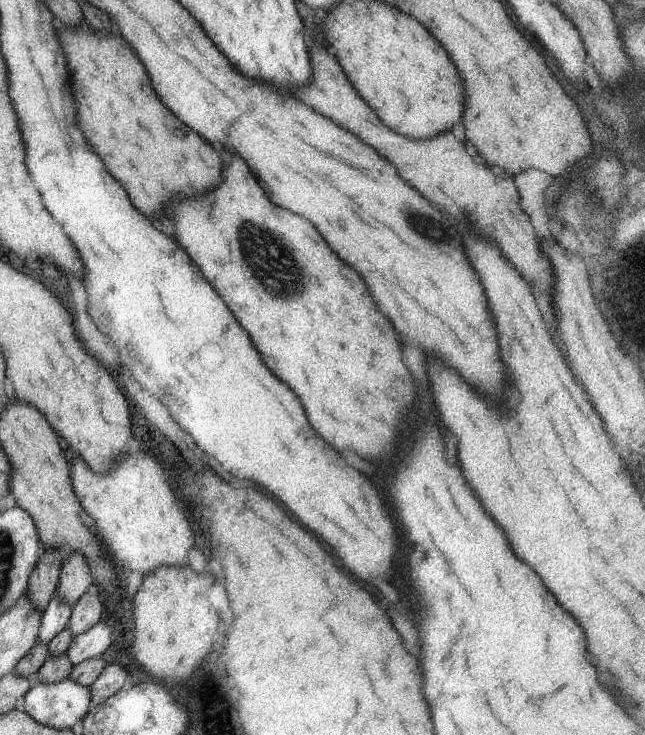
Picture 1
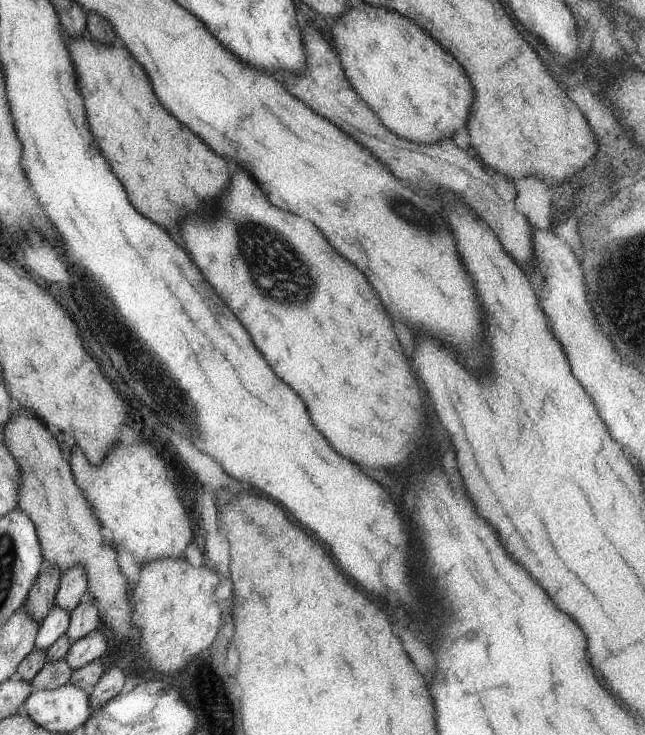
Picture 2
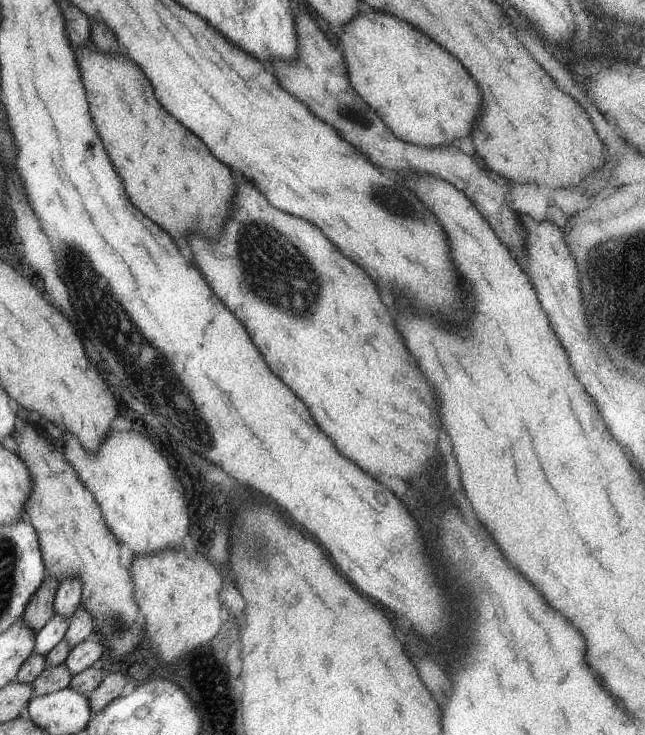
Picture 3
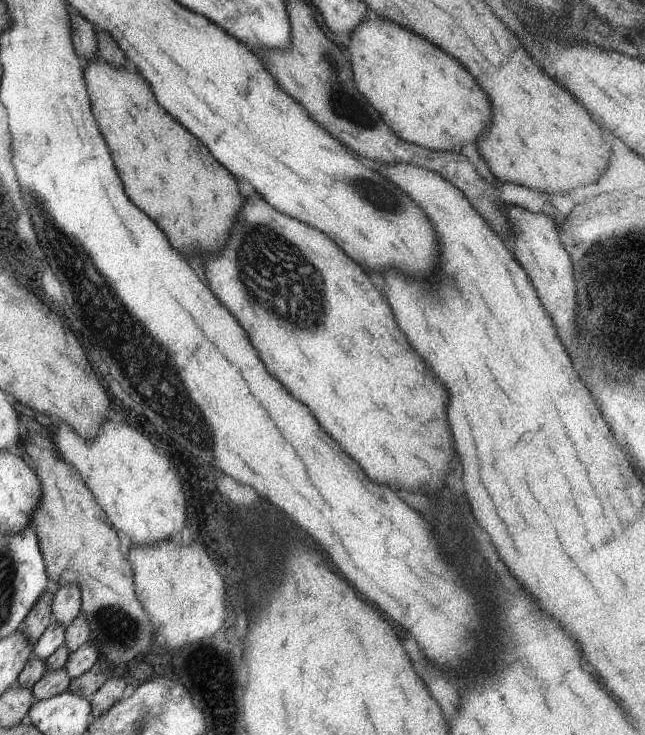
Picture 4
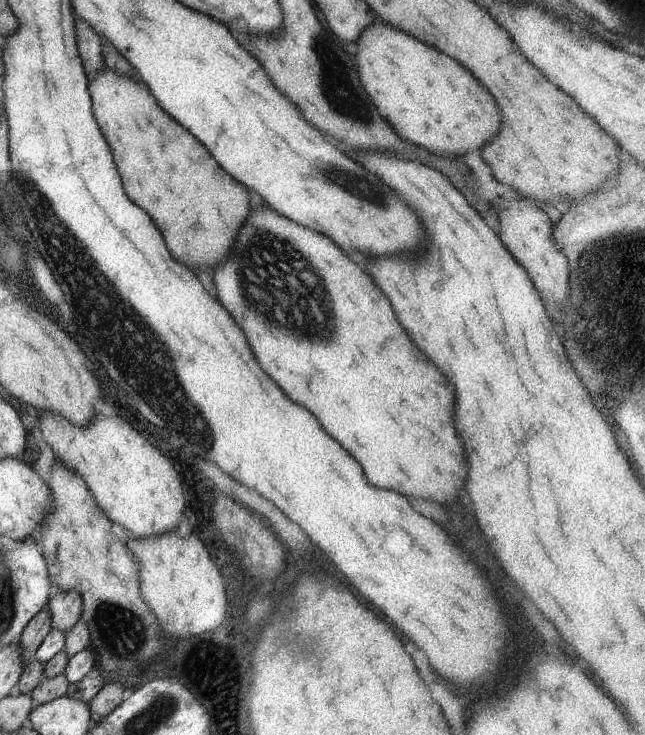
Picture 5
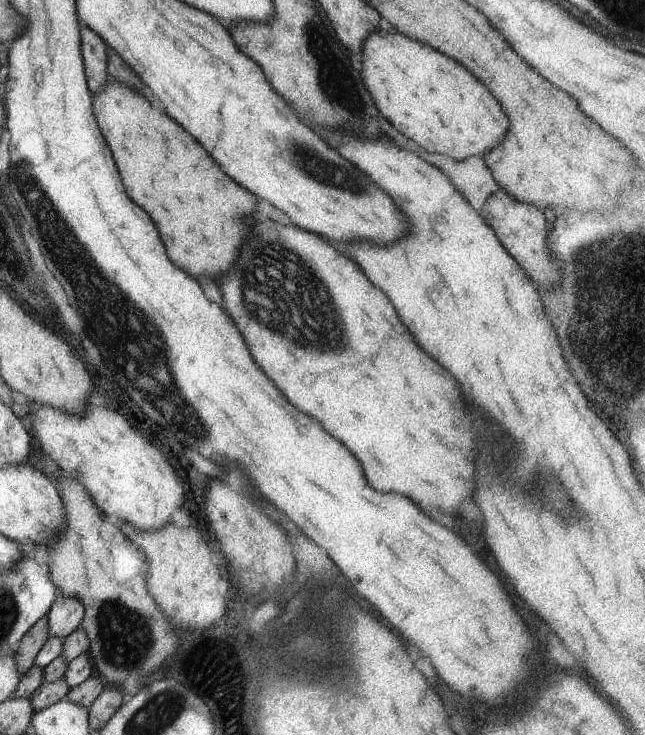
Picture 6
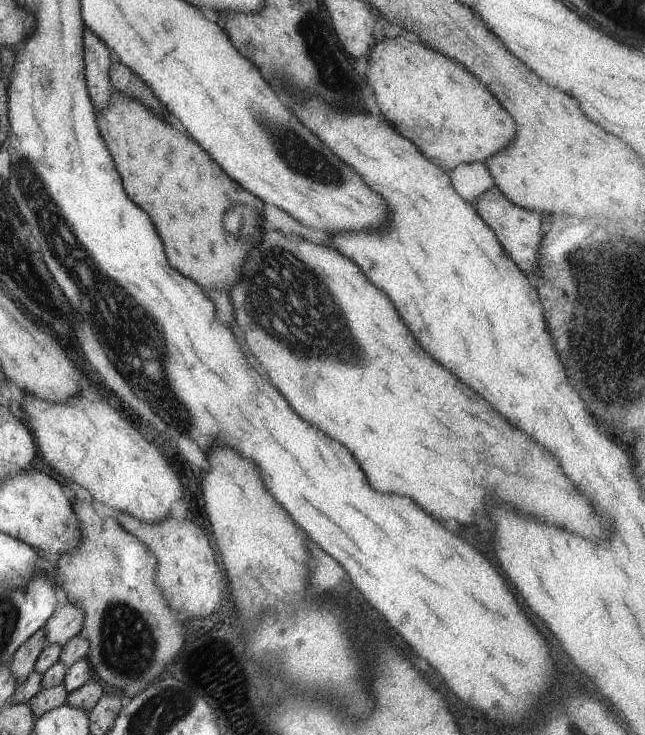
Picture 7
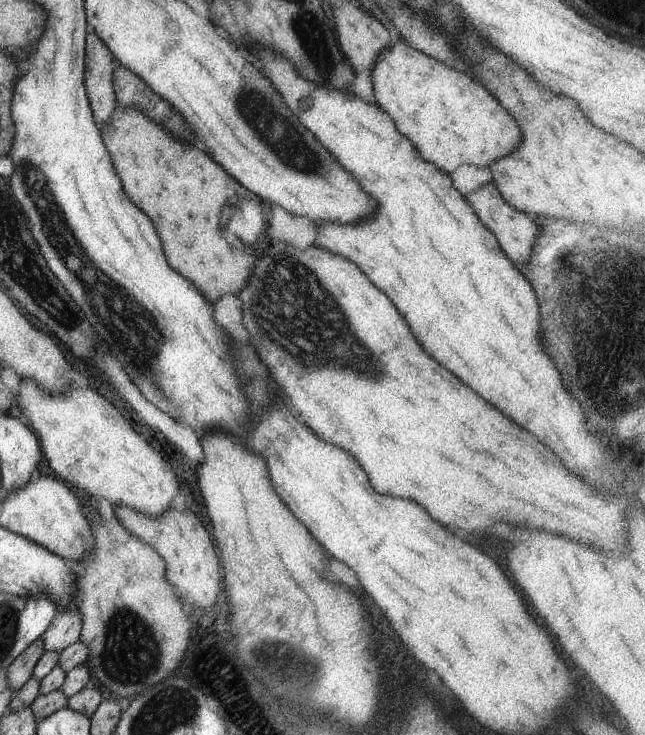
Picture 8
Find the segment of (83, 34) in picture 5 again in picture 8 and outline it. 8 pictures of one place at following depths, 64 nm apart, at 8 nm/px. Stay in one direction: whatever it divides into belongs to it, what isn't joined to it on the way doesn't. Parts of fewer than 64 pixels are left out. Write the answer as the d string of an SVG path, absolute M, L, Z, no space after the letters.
M88 34L84 71L87 99L98 126L110 120L102 126L102 138L112 156L114 170L122 180L124 192L152 220L172 270L192 280L192 284L212 302L228 292L234 296L240 294L240 288L252 278L256 262L256 256L246 252L262 254L270 244L268 220L260 206L262 200L252 192L248 200L248 190L202 150L184 148L142 112L118 106L113 87L114 68L114 56L104 42L96 34Z

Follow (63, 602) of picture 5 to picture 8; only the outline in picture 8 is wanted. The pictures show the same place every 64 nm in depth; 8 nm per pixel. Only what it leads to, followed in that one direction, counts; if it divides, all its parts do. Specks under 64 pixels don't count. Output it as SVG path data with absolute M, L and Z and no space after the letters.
M72 607L59 608L59 613L43 634L45 652L62 652L67 646L80 641L83 618L81 612Z

